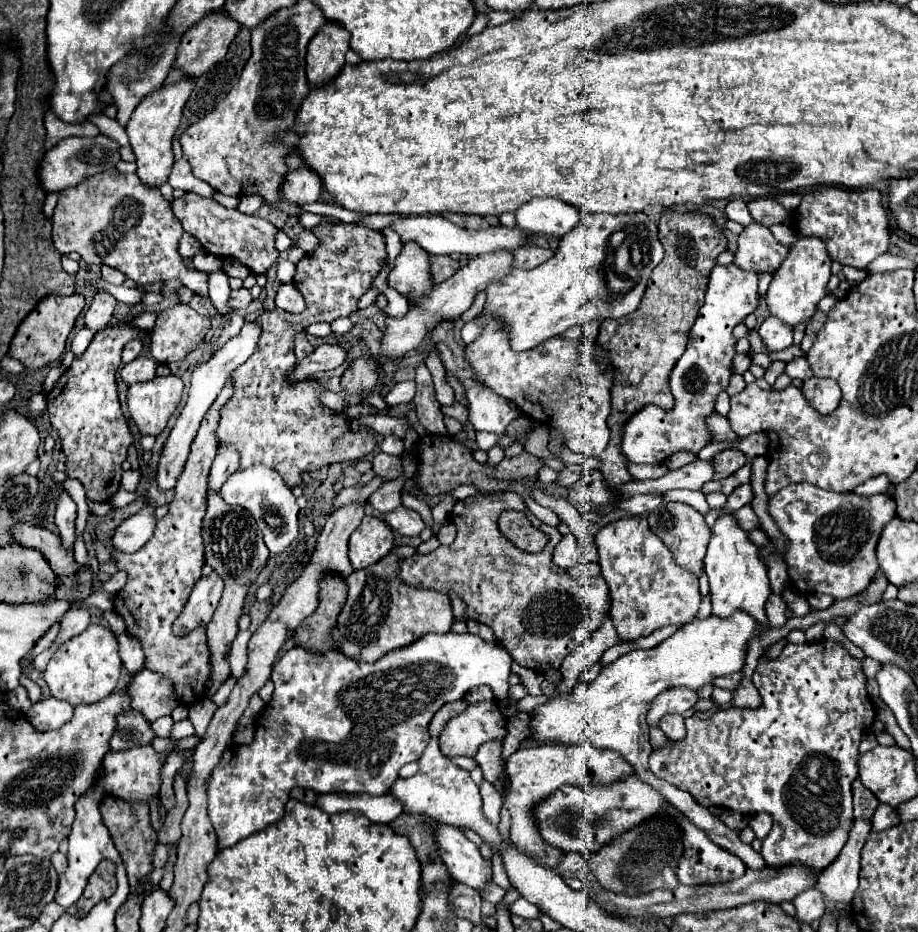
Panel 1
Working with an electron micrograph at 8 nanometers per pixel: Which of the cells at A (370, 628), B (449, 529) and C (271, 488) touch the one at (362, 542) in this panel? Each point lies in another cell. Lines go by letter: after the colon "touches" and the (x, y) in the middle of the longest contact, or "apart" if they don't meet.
A: touches (374, 563)
B: apart
C: apart

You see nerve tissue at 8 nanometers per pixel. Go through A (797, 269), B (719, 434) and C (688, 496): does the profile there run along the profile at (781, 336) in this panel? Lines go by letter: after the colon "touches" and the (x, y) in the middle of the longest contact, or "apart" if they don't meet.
A: touches (781, 321)
B: apart
C: apart

